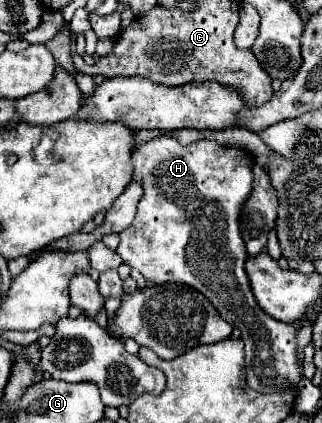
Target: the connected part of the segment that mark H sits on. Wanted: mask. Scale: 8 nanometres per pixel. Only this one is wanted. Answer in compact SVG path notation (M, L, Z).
M157 137L133 151L133 165L133 181L141 181L145 193L139 201L135 221L131 227L119 233L121 243L117 253L121 255L123 263L131 269L137 269L145 279L153 283L185 283L203 293L219 311L219 315L223 315L225 321L229 319L229 323L241 331L241 339L245 343L245 381L251 389L265 389L265 393L275 393L289 385L293 393L297 393L297 383L303 379L295 353L297 329L293 323L277 321L261 311L243 269L247 251L239 233L239 215L245 199L251 195L251 157L243 149L225 147L209 139L183 147L173 137Z

